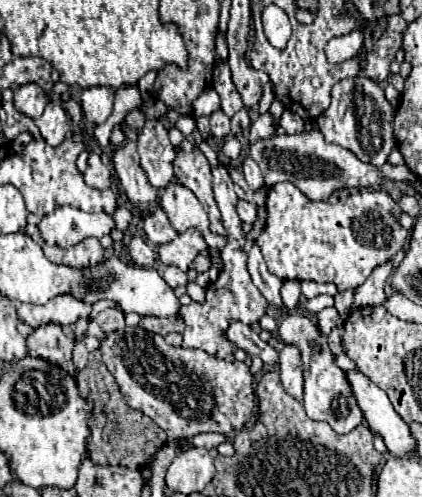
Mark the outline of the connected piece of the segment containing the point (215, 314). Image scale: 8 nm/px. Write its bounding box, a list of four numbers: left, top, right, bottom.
[180,169,268,355]

